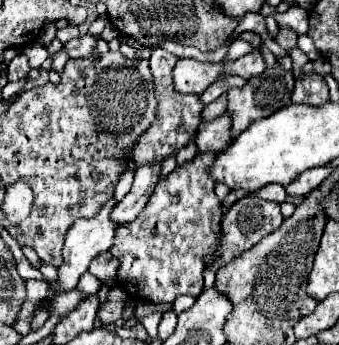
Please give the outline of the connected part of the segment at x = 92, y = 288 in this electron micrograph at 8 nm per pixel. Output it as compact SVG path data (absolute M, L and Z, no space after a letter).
M85 272L85 274L81 276L79 284L77 284L77 288L79 288L83 294L97 294L99 286L101 286L99 278L95 278L91 272Z

